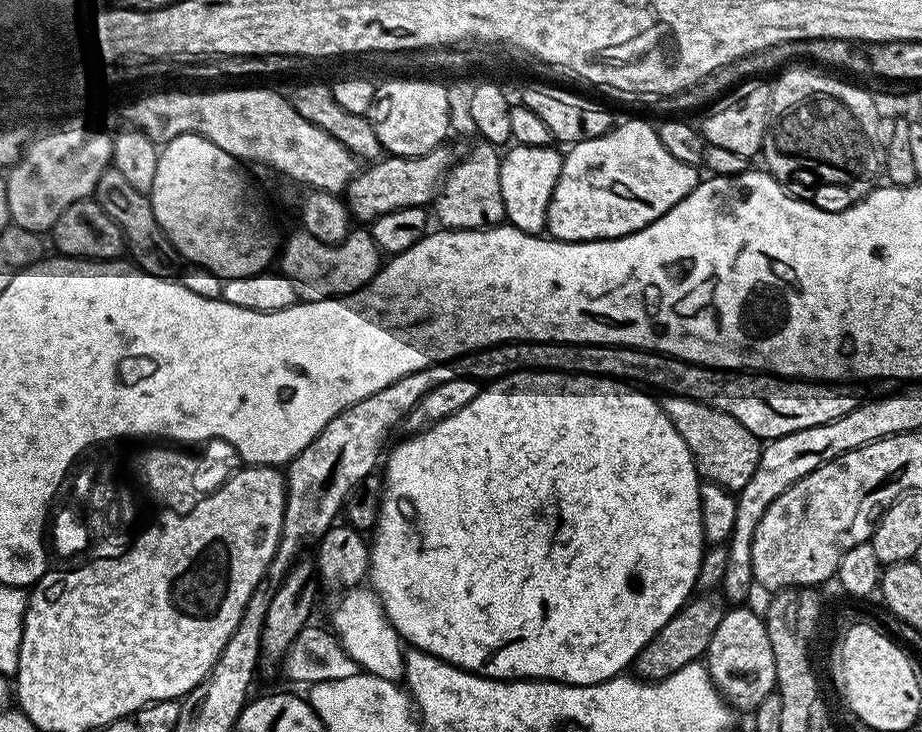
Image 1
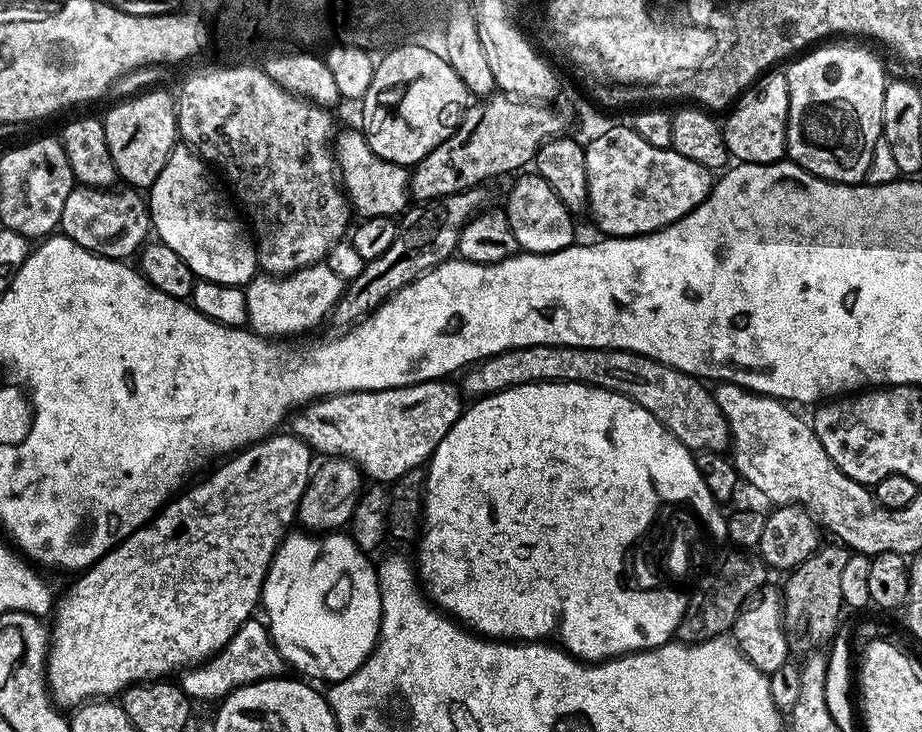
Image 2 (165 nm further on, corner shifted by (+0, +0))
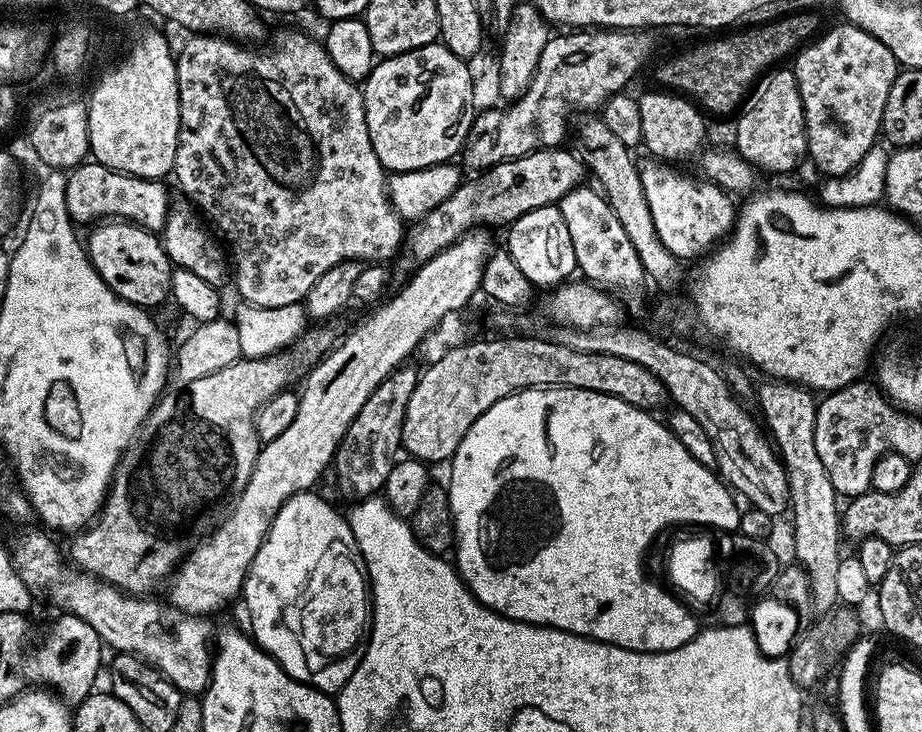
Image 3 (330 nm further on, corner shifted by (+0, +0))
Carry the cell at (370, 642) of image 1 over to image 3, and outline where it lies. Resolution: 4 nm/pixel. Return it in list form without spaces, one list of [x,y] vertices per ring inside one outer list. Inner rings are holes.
[[[309,490],[299,492],[297,496],[291,496],[290,499],[280,507],[278,514],[274,518],[268,532],[264,535],[262,546],[258,550],[258,554],[254,554],[254,562],[250,566],[250,570],[244,579],[244,587],[242,589],[242,601],[248,607],[248,620],[252,623],[251,635],[257,644],[273,656],[282,666],[282,670],[287,676],[292,676],[300,681],[301,684],[308,684],[312,688],[316,688],[320,692],[329,694],[339,693],[341,686],[350,678],[350,674],[354,674],[354,670],[358,666],[358,662],[364,656],[364,645],[368,642],[368,634],[370,631],[370,621],[365,618],[364,612],[370,607],[370,596],[367,591],[364,592],[356,584],[323,584],[323,580],[361,580],[365,579],[364,559],[356,545],[354,534],[350,530],[347,519],[343,515],[336,513],[336,508],[332,504],[327,504],[320,496],[315,496],[315,491]]]

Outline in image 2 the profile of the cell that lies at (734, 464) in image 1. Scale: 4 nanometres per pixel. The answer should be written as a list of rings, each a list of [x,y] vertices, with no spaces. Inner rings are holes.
[[[539,344],[487,356],[471,365],[463,376],[462,392],[468,398],[488,396],[523,384],[590,384],[593,388],[622,394],[650,410],[650,414],[654,414],[654,418],[658,418],[658,422],[662,422],[662,426],[666,426],[666,430],[670,430],[670,434],[674,434],[674,438],[694,454],[724,452],[730,444],[728,423],[705,381],[637,352],[621,348],[567,348]]]

